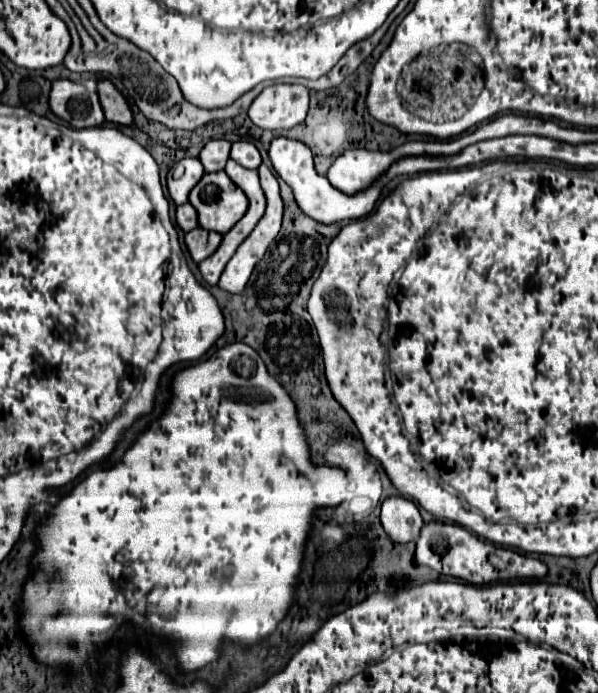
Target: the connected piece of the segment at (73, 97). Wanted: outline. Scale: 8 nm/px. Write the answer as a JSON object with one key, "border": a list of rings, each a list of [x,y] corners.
{"border":[[[55,80],[51,84],[49,106],[55,116],[67,120],[75,128],[99,126],[105,120],[97,94],[71,80]]]}

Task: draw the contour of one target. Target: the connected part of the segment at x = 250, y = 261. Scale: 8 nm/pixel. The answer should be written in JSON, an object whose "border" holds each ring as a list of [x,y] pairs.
{"border":[[[261,164],[259,166],[259,178],[261,178],[261,186],[263,186],[263,192],[265,192],[265,198],[267,198],[267,210],[263,214],[263,218],[257,222],[255,230],[243,240],[243,244],[237,248],[235,256],[229,260],[229,264],[225,266],[223,274],[221,274],[221,280],[219,280],[219,288],[227,290],[227,292],[243,292],[243,286],[249,282],[249,276],[253,274],[257,262],[265,256],[269,244],[275,240],[275,236],[279,234],[281,230],[281,222],[283,222],[283,200],[281,200],[281,194],[279,194],[279,184],[277,184],[277,178],[271,174],[271,170]]]}

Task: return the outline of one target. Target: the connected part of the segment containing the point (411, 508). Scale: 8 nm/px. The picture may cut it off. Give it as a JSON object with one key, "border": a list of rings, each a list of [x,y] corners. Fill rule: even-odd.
{"border":[[[389,496],[381,506],[381,524],[395,542],[411,542],[419,538],[423,518],[411,500],[403,496]]]}

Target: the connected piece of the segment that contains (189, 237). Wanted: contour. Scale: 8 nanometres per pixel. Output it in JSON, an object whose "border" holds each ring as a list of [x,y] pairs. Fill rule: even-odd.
{"border":[[[195,228],[185,234],[185,244],[189,248],[189,254],[197,264],[209,258],[219,248],[221,240],[223,236],[219,232],[209,232],[203,228]]]}

